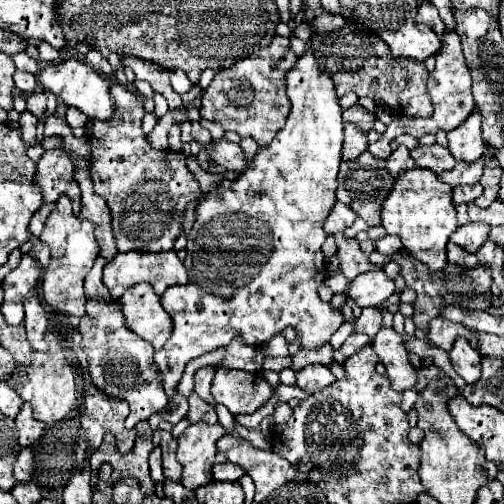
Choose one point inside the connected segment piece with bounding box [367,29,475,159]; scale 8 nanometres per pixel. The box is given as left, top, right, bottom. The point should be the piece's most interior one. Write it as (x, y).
(449, 85)

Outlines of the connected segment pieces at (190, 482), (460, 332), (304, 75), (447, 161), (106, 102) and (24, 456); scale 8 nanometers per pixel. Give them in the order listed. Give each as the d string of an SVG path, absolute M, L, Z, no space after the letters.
M195 423L185 429L185 433L179 437L177 447L177 461L183 465L181 485L185 489L195 491L201 485L207 485L213 481L211 467L223 459L219 459L219 451L215 443L225 435L223 427L219 423L207 425L207 423Z
M435 317L435 321L431 321L429 333L427 333L429 345L439 347L439 349L443 349L445 353L449 353L451 347L453 347L453 341L455 341L457 337L471 339L471 337L475 337L475 333L471 333L465 325L461 325L461 323L451 323L451 321L443 319L443 317Z
M307 49L307 53L297 59L295 69L287 73L287 97L291 99L291 113L285 127L275 135L269 147L257 151L249 169L239 175L231 187L219 185L207 195L207 199L199 201L193 229L187 235L187 257L183 261L189 273L189 283L171 287L161 295L161 305L173 319L173 333L163 349L155 351L153 359L169 397L169 405L163 409L167 413L177 407L173 395L185 365L209 351L227 347L235 335L243 337L243 343L249 347L261 347L285 327L293 327L301 335L301 349L317 351L327 345L331 335L345 323L343 313L331 303L323 303L317 295L317 287L325 281L325 277L317 275L325 273L321 245L327 239L327 233L323 231L323 223L335 203L343 145L343 109L337 103L339 97L331 79L319 73L311 49Z
M431 145L431 147L417 147L411 151L413 159L417 161L419 167L427 167L427 169L433 169L435 173L443 173L443 171L451 171L455 167L455 159L451 157L449 149L441 147L441 145Z
M67 59L59 65L49 65L39 73L39 85L45 89L51 89L57 97L63 99L65 105L77 107L79 111L83 111L87 117L91 119L109 119L115 111L115 103L111 99L111 81L103 79L93 67L89 67L83 61L77 59Z
M21 449L15 463L15 479L19 483L29 483L33 477L33 455L29 449Z

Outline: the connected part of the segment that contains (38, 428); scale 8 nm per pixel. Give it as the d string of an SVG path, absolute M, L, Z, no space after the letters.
M23 405L23 409L19 411L19 417L15 419L17 423L17 431L19 431L19 443L21 447L31 447L43 433L45 429L45 423L39 423L35 417L33 417L33 411L31 411L31 405Z

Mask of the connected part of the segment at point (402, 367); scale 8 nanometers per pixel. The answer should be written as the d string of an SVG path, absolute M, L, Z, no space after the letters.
M381 327L381 331L373 339L373 349L379 361L387 365L387 375L391 383L395 383L395 389L405 391L415 387L417 381L415 369L409 365L403 339L395 333L393 327Z

